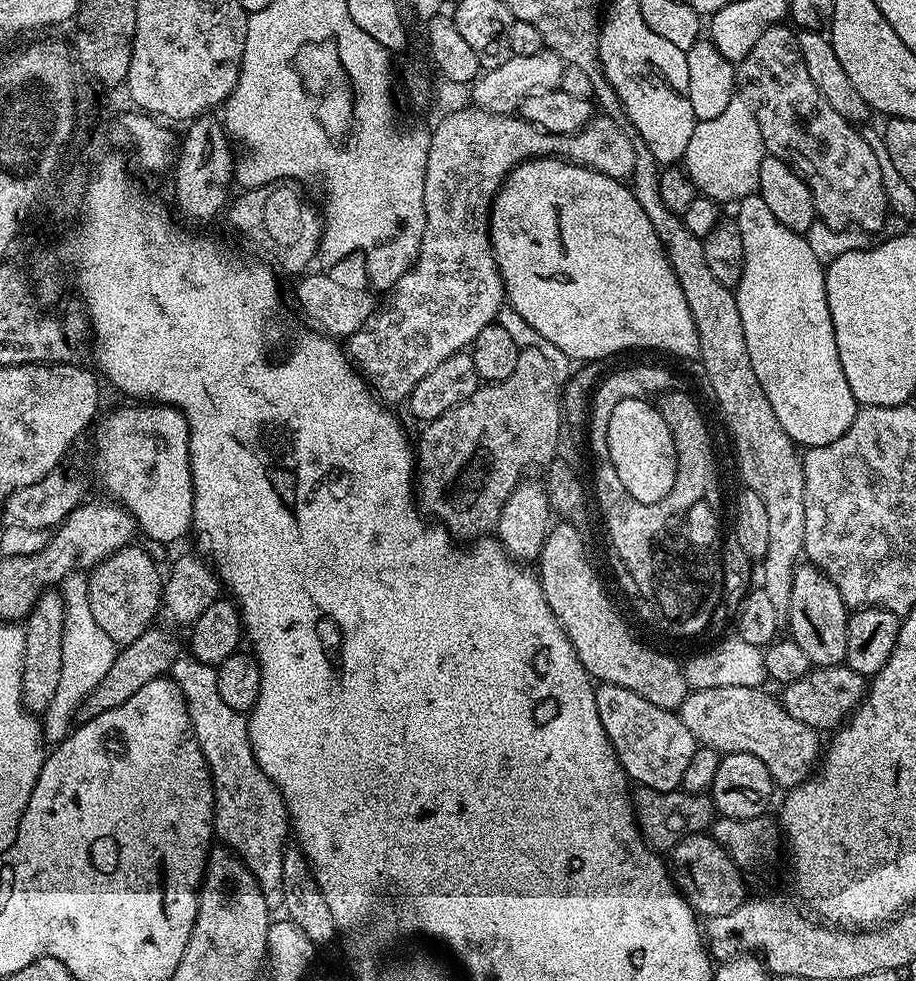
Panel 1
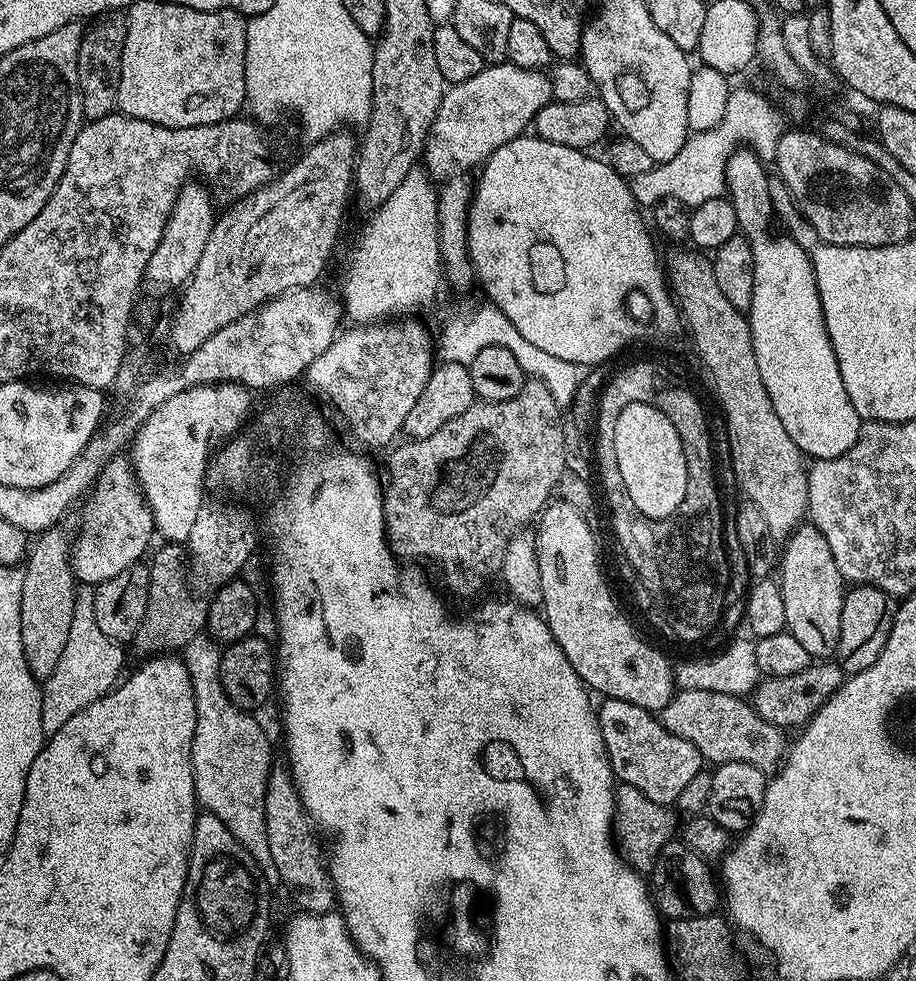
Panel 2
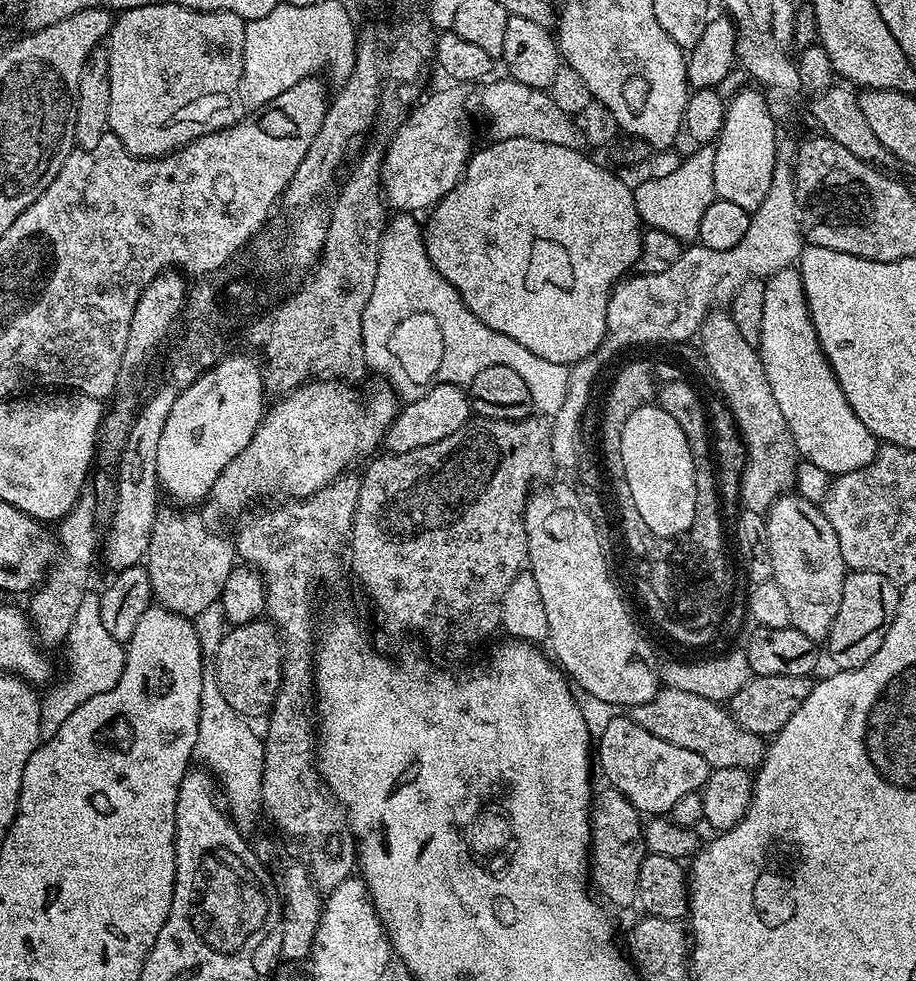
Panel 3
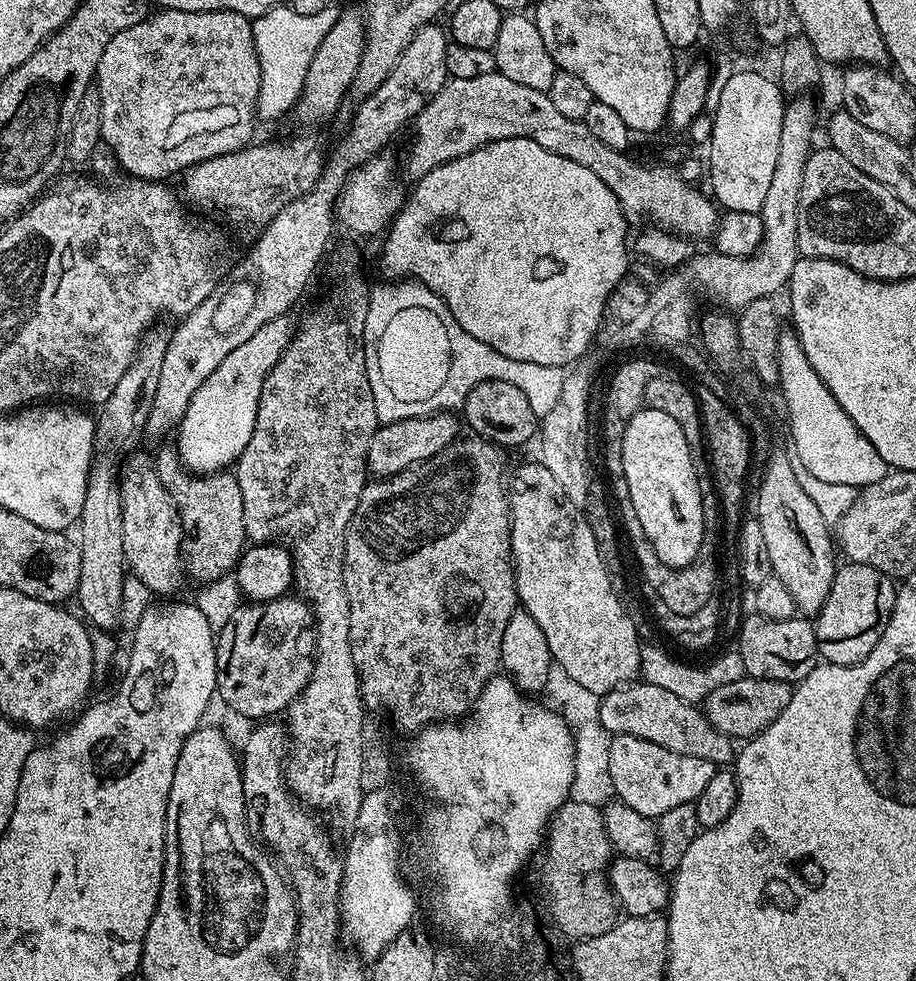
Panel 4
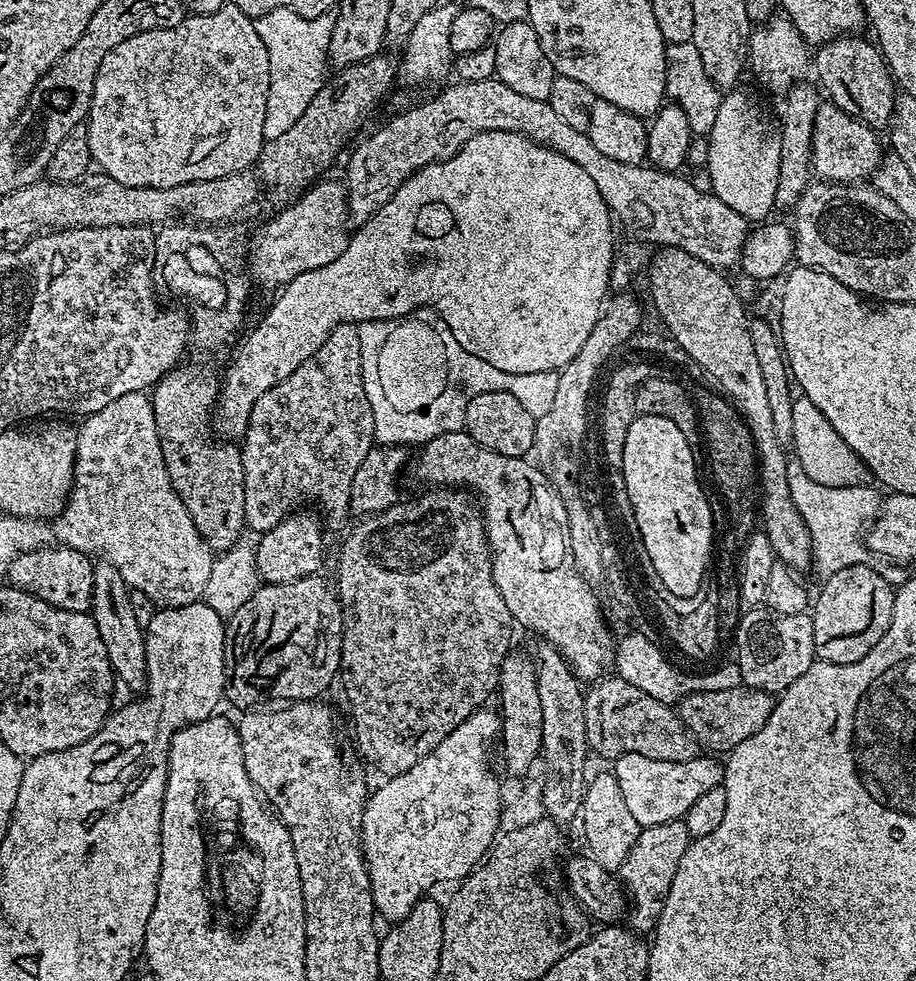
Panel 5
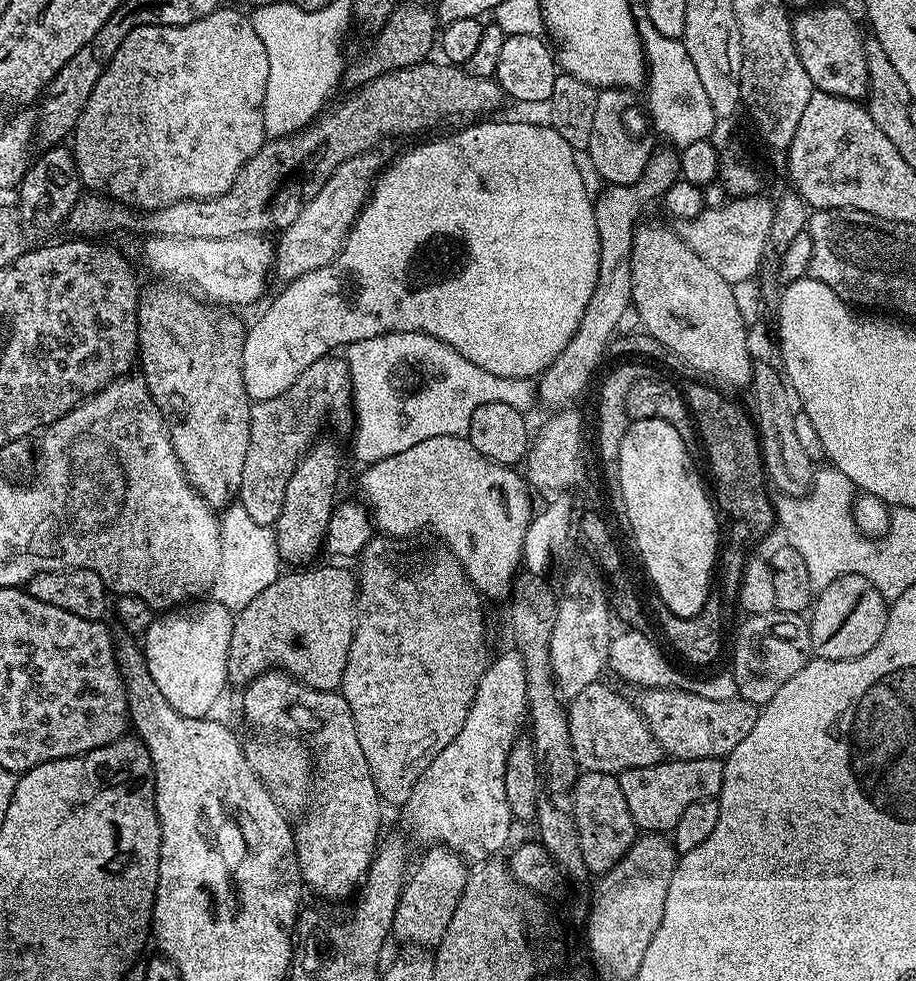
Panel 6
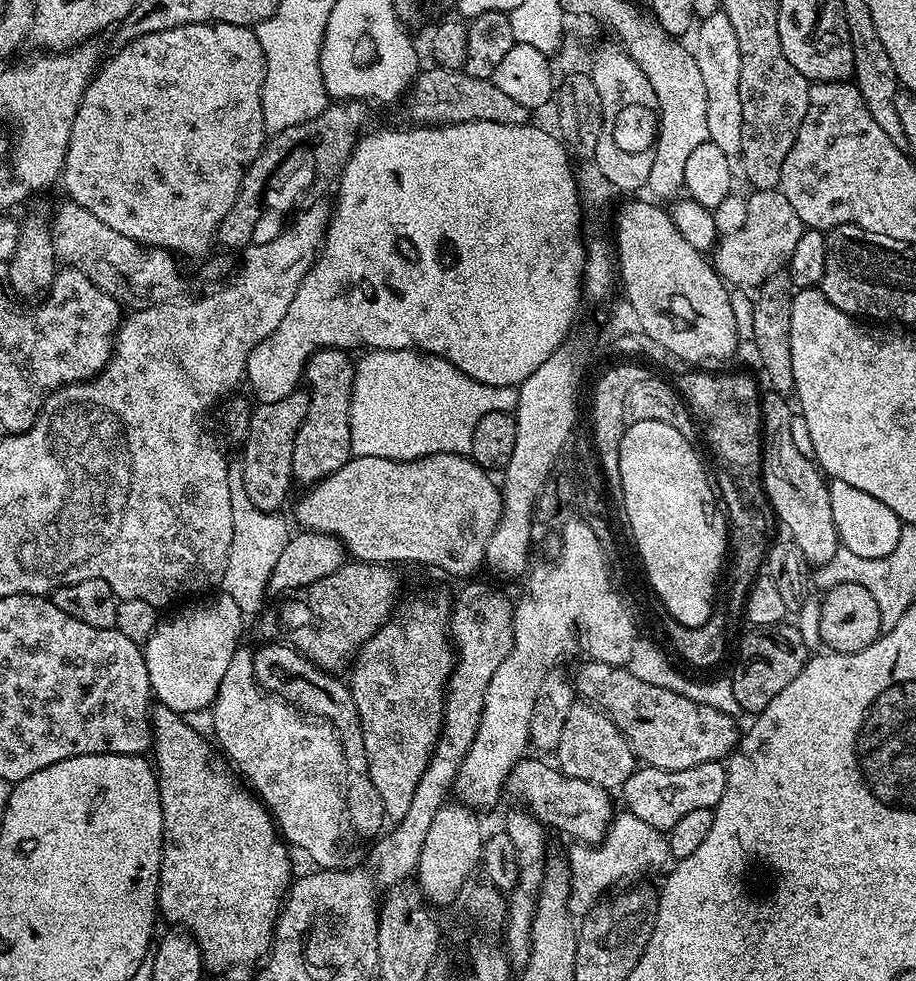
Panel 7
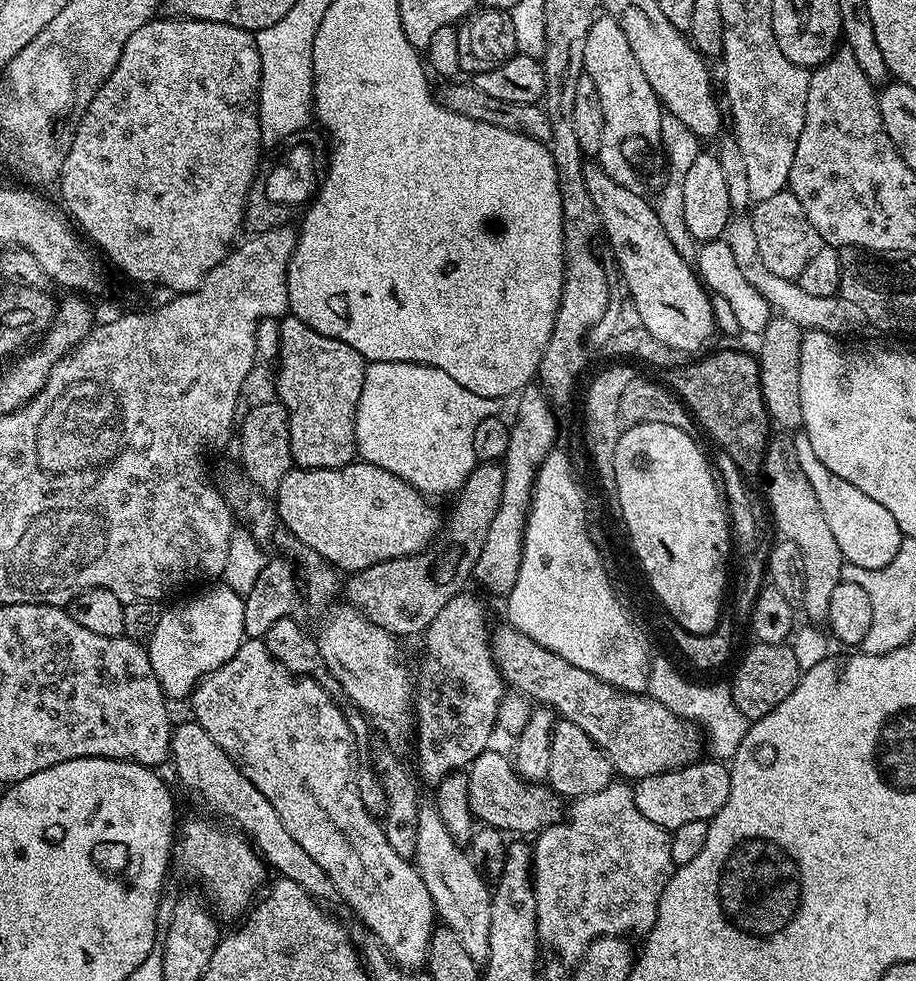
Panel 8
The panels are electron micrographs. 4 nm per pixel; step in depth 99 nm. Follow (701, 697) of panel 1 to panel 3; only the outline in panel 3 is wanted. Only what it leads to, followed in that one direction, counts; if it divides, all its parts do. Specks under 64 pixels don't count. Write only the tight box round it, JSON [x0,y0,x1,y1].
[634,687,765,770]

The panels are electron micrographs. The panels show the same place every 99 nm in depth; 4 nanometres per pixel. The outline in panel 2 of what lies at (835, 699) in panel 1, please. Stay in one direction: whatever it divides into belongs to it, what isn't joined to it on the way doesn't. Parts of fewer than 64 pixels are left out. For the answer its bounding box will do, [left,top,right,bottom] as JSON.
[750,662,846,730]

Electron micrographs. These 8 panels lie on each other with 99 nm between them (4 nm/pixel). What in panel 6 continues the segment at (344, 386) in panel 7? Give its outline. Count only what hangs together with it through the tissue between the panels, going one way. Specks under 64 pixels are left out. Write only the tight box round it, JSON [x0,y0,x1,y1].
[275,439,340,566]

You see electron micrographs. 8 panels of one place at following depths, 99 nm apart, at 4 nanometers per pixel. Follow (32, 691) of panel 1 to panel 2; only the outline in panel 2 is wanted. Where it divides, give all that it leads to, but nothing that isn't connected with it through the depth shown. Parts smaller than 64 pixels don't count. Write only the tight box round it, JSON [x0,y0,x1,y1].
[22,523,78,682]

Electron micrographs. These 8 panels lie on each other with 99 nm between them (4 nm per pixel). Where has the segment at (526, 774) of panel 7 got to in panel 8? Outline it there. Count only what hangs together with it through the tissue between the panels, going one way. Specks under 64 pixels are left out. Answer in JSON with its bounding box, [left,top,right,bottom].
[466,752,566,834]

